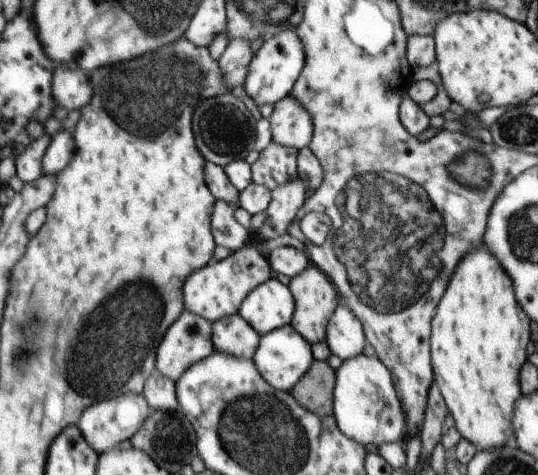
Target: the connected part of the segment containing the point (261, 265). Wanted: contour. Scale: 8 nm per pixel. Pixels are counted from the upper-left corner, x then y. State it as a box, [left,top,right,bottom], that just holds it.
[183,242,273,323]

